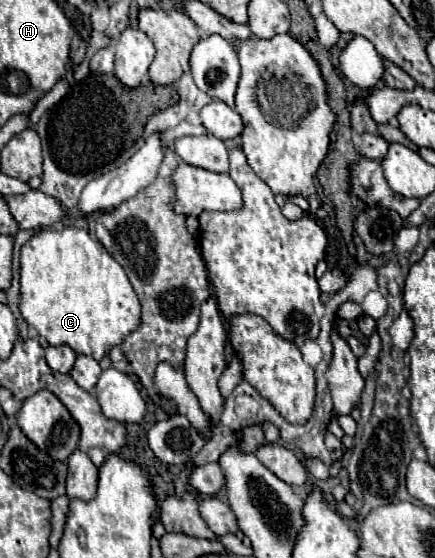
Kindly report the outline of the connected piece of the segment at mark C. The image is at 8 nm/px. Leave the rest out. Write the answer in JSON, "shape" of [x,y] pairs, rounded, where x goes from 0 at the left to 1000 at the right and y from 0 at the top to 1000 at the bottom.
{"shape":[[[172,405],[140,412],[103,409],[48,444],[48,563],[113,620],[154,616],[172,634],[214,634],[218,645],[232,645],[251,624],[278,616],[297,595],[315,591],[324,581],[324,541],[287,484],[251,459],[228,430],[205,423],[205,416]]]}

